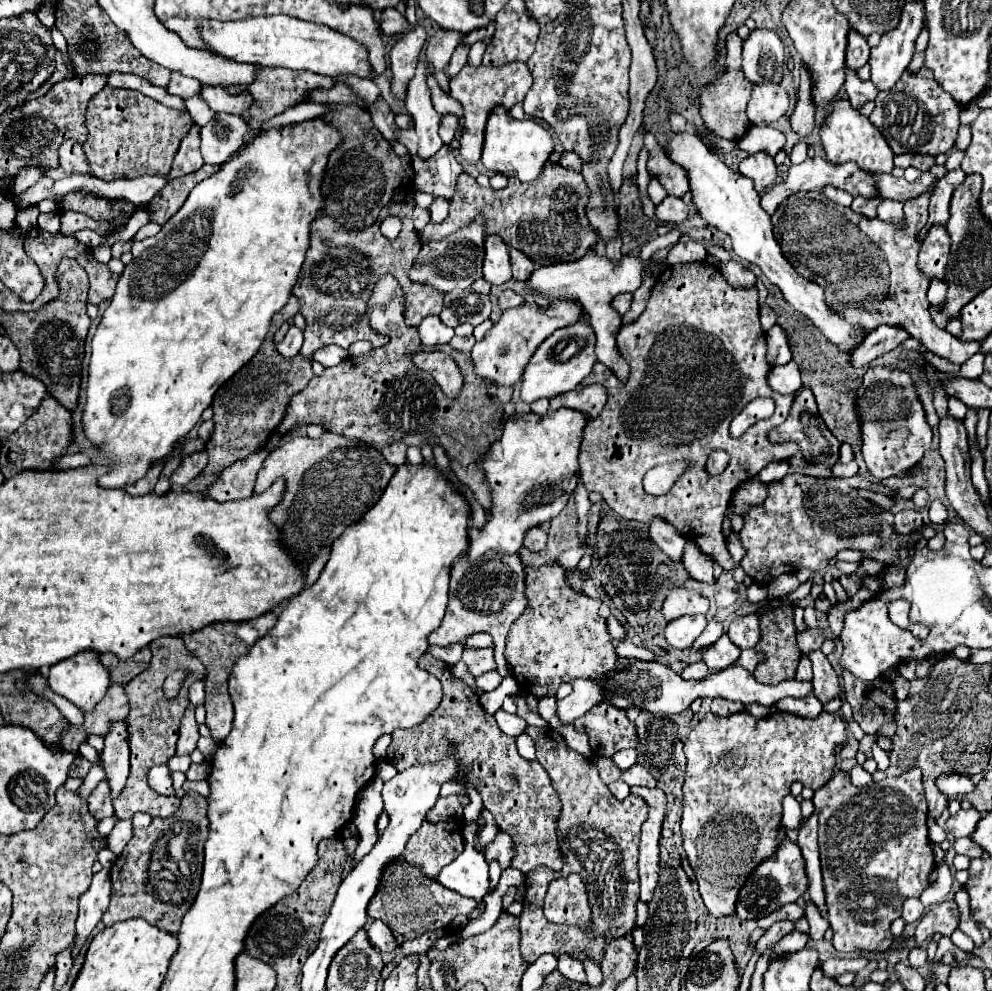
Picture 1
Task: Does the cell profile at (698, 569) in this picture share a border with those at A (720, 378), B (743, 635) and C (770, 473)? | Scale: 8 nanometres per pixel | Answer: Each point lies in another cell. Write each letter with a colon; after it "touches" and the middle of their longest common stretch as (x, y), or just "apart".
A: touches (701, 549)
B: apart
C: apart

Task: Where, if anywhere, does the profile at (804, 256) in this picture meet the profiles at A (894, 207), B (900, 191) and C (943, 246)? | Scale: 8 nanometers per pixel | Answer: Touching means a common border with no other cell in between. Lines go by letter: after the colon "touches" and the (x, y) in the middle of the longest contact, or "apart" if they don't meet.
A: touches (891, 221)
B: touches (918, 194)
C: touches (918, 266)

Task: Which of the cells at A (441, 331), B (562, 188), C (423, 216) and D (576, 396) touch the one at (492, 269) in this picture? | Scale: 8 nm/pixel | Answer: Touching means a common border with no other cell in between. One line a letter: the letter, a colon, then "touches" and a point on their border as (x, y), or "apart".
A: apart
B: touches (499, 236)
C: apart
D: apart

